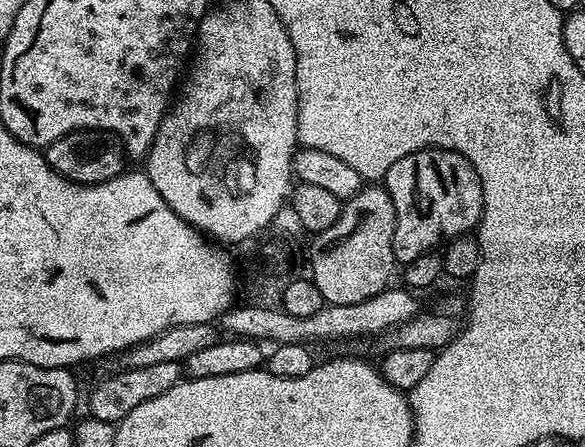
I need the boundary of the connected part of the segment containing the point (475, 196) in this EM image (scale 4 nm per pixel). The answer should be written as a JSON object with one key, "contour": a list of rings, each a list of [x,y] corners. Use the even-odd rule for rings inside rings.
{"contour":[[[419,149],[416,153],[398,159],[394,167],[382,178],[382,185],[393,200],[396,212],[396,230],[393,235],[393,255],[401,266],[409,265],[418,255],[431,253],[443,237],[453,239],[471,234],[484,216],[484,196],[478,171],[460,153],[453,149]]]}

